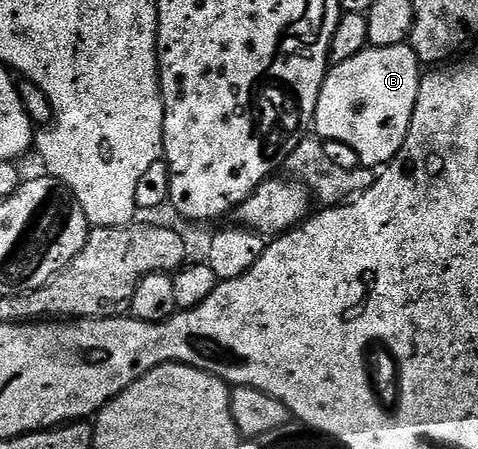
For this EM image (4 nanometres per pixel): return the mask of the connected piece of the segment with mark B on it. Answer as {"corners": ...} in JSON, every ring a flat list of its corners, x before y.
{"corners":[[411,44,364,49,354,59,346,59,346,63,331,66,325,72,324,82,316,95,316,116,314,129,325,142,337,141,345,145,359,164,364,167,383,167,394,160,406,135,410,131,410,119,418,99,418,87,422,76,422,62,416,58]]}

